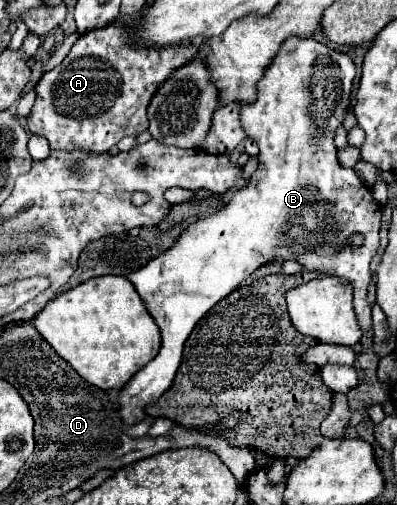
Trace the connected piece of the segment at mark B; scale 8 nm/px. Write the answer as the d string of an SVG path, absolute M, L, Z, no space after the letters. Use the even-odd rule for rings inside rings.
M291 36L283 42L277 56L267 66L267 72L257 82L257 100L251 104L241 104L239 116L243 120L243 130L249 140L259 146L259 166L247 178L245 186L235 190L231 200L215 214L189 224L173 242L171 248L163 250L157 258L145 264L141 270L129 274L129 280L137 288L143 304L153 316L161 330L161 350L159 354L135 374L121 390L121 418L129 424L141 422L145 418L143 408L159 398L173 382L175 372L181 364L183 344L191 334L193 326L223 298L241 286L257 268L269 262L297 260L305 270L319 270L321 276L337 276L353 284L355 314L361 332L371 330L371 306L367 302L367 288L371 284L369 264L379 248L379 222L381 206L373 198L371 190L363 184L355 170L343 168L337 158L337 148L333 144L335 132L343 124L351 106L351 88L355 80L353 60L337 52L331 56L331 48L313 40ZM361 236L361 246L349 246L349 238Z

